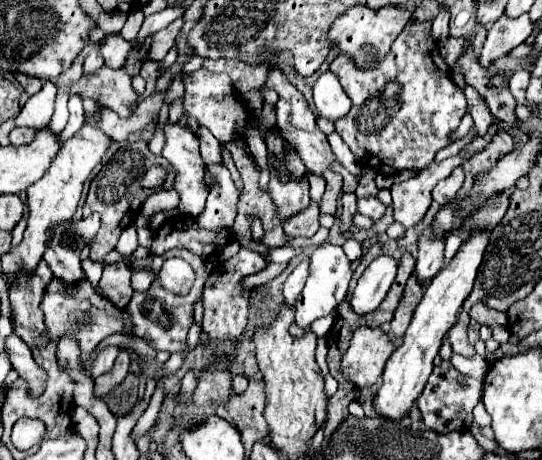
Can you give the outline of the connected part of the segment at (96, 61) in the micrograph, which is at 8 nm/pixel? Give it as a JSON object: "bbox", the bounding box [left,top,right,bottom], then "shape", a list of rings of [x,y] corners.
{"bbox":[83,49,105,73],"shape":[[[91,49],[89,55],[85,57],[83,70],[87,71],[87,73],[93,73],[93,71],[97,71],[99,67],[103,67],[103,63],[105,63],[105,61],[103,61],[99,49]]]}

